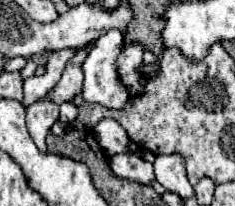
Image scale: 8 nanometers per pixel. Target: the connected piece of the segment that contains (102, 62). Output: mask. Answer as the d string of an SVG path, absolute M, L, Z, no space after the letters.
M117 29L107 31L95 41L95 49L87 55L83 63L85 81L81 93L73 97L73 103L101 103L109 109L121 109L127 103L129 91L117 77L115 61L123 49L123 33Z

